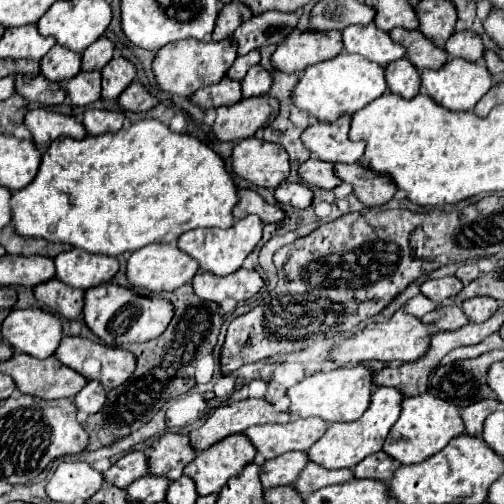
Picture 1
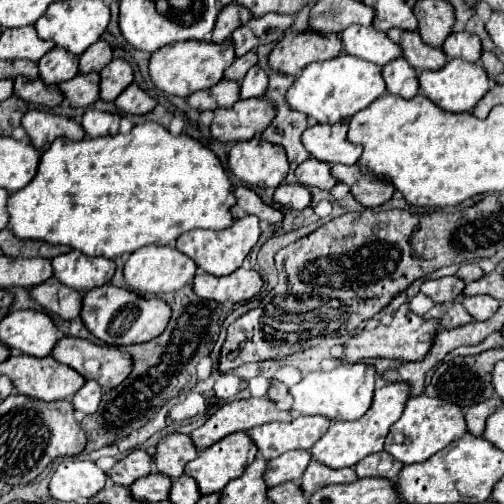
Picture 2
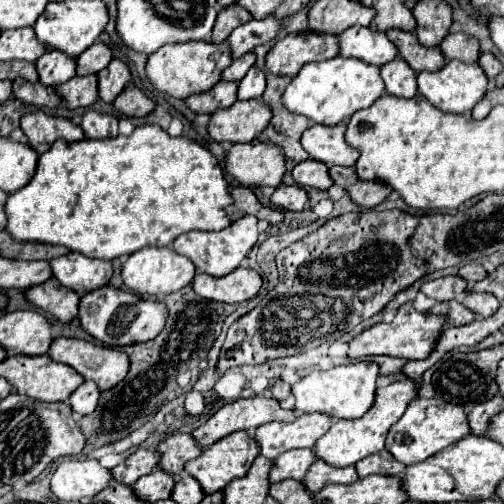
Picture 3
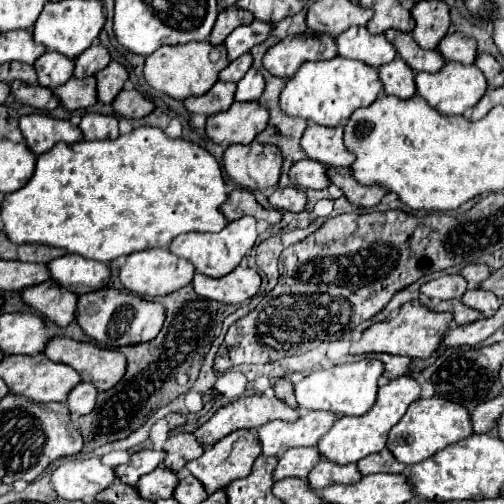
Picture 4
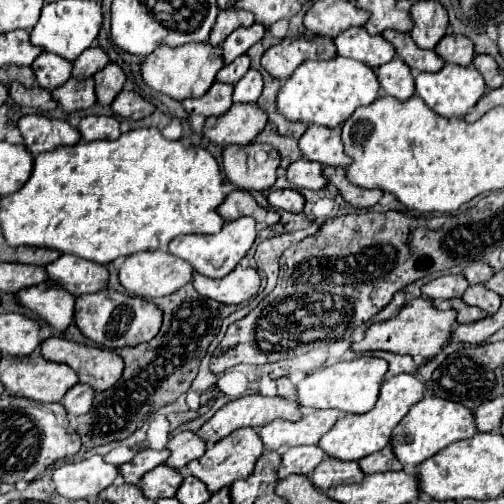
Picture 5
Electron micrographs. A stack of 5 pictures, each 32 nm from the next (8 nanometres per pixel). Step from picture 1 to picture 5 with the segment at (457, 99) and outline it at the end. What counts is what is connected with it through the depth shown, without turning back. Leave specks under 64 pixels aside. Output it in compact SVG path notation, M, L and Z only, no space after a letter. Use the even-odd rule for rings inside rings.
M446 64L442 70L430 74L430 72L420 72L416 76L416 94L426 102L430 110L434 110L440 116L446 118L462 118L466 112L478 102L478 98L484 94L484 78L474 66L456 66L456 64Z

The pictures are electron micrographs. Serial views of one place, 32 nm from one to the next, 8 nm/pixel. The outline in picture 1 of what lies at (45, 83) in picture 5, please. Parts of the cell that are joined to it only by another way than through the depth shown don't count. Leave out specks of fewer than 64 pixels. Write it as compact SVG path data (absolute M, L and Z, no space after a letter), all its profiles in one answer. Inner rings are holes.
M58 44L40 60L40 74L52 82L68 80L78 72L80 72L80 54Z

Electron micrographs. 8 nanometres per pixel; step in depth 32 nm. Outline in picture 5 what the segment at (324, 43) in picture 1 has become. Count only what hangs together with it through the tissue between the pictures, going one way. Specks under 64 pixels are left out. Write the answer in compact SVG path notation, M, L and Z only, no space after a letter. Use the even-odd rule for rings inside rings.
M310 36L302 40L284 38L280 44L264 52L262 68L270 76L286 80L306 60L330 60L334 56L336 56L336 46L332 40L324 36Z

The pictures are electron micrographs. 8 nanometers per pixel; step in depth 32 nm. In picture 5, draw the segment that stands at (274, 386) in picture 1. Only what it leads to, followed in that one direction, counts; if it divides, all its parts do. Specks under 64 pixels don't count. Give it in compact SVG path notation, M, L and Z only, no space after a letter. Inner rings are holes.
M278 378L278 396L282 396L282 398L296 396L296 386L290 382L290 378Z

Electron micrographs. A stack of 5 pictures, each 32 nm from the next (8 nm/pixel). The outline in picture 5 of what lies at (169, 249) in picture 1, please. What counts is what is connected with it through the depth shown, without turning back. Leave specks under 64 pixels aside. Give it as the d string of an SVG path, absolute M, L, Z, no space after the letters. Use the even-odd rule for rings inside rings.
M154 250L154 252L140 252L132 254L124 260L120 266L120 284L134 296L142 296L146 300L160 298L160 296L170 296L178 288L182 288L186 282L192 278L192 266L186 264L184 260L170 256L168 252Z

